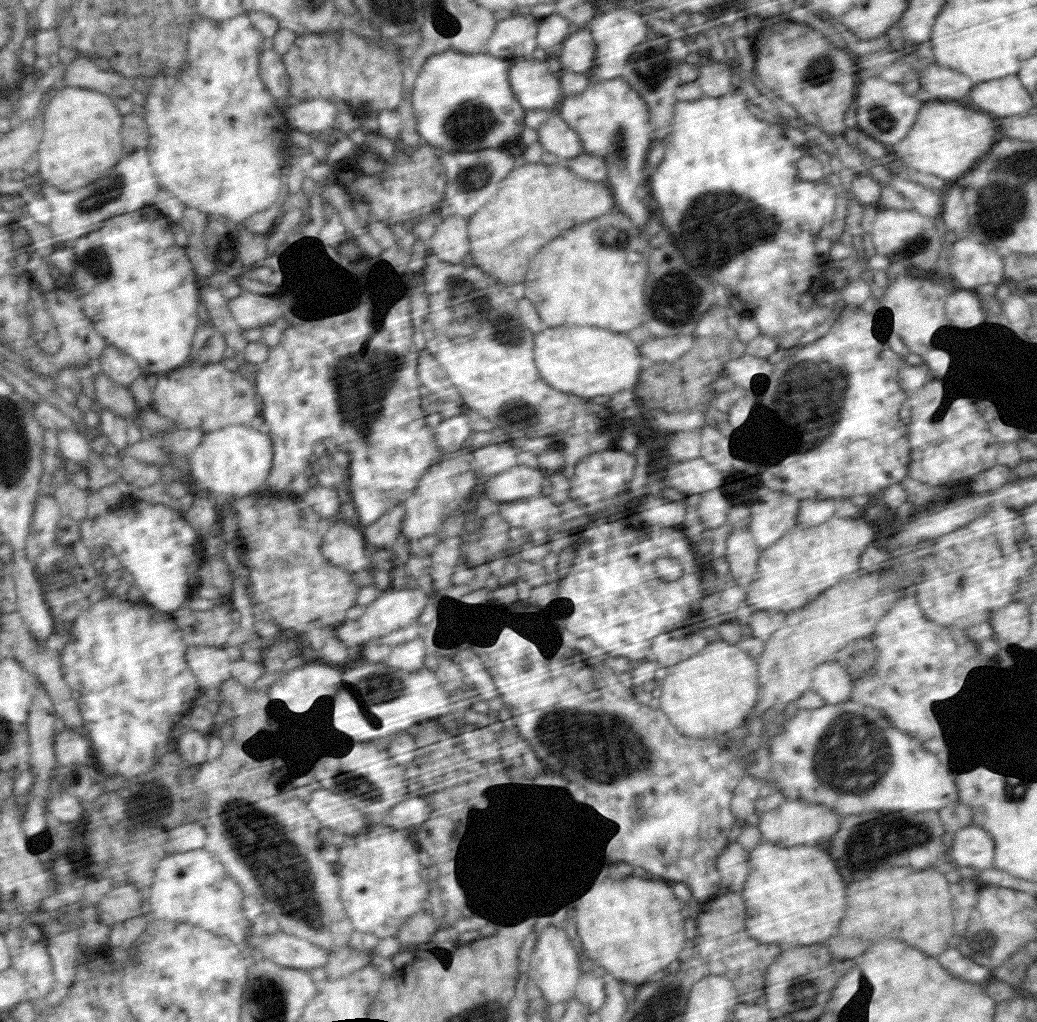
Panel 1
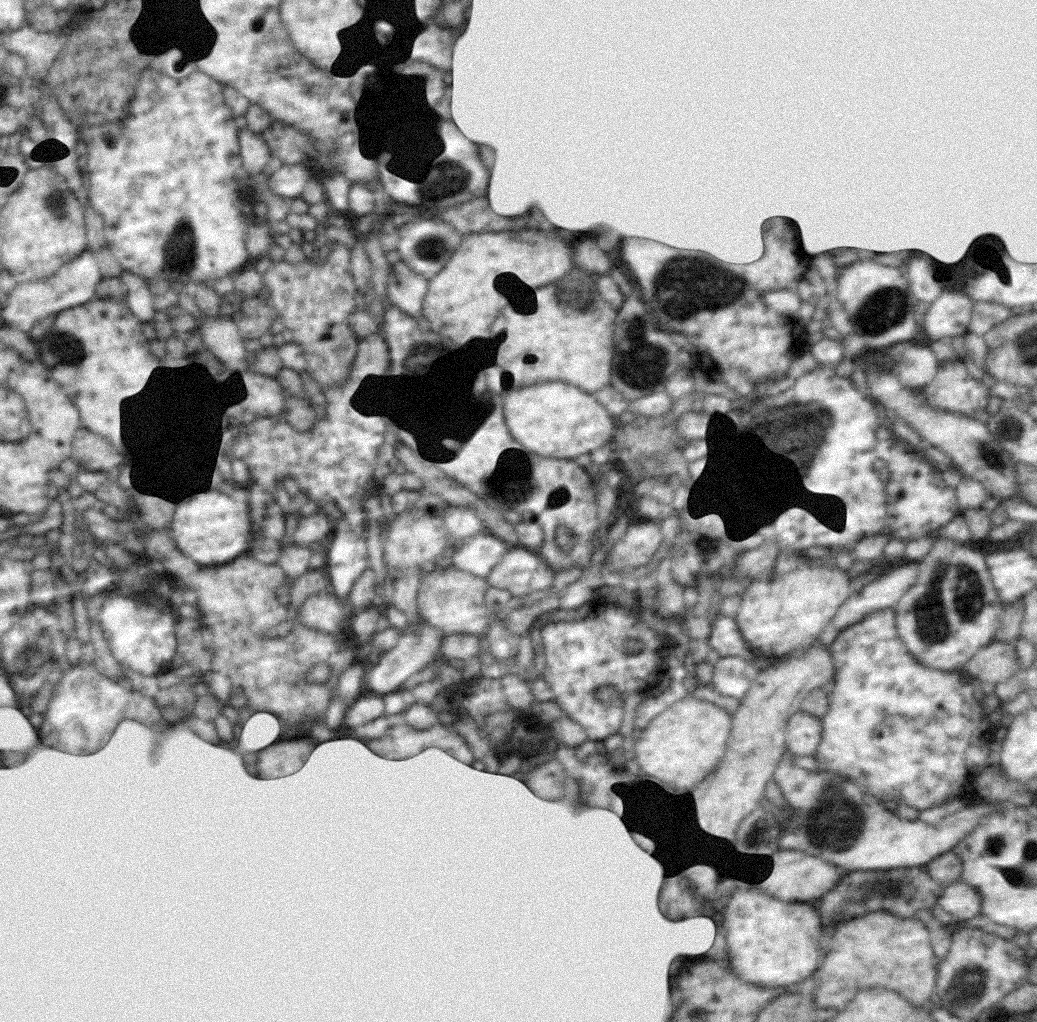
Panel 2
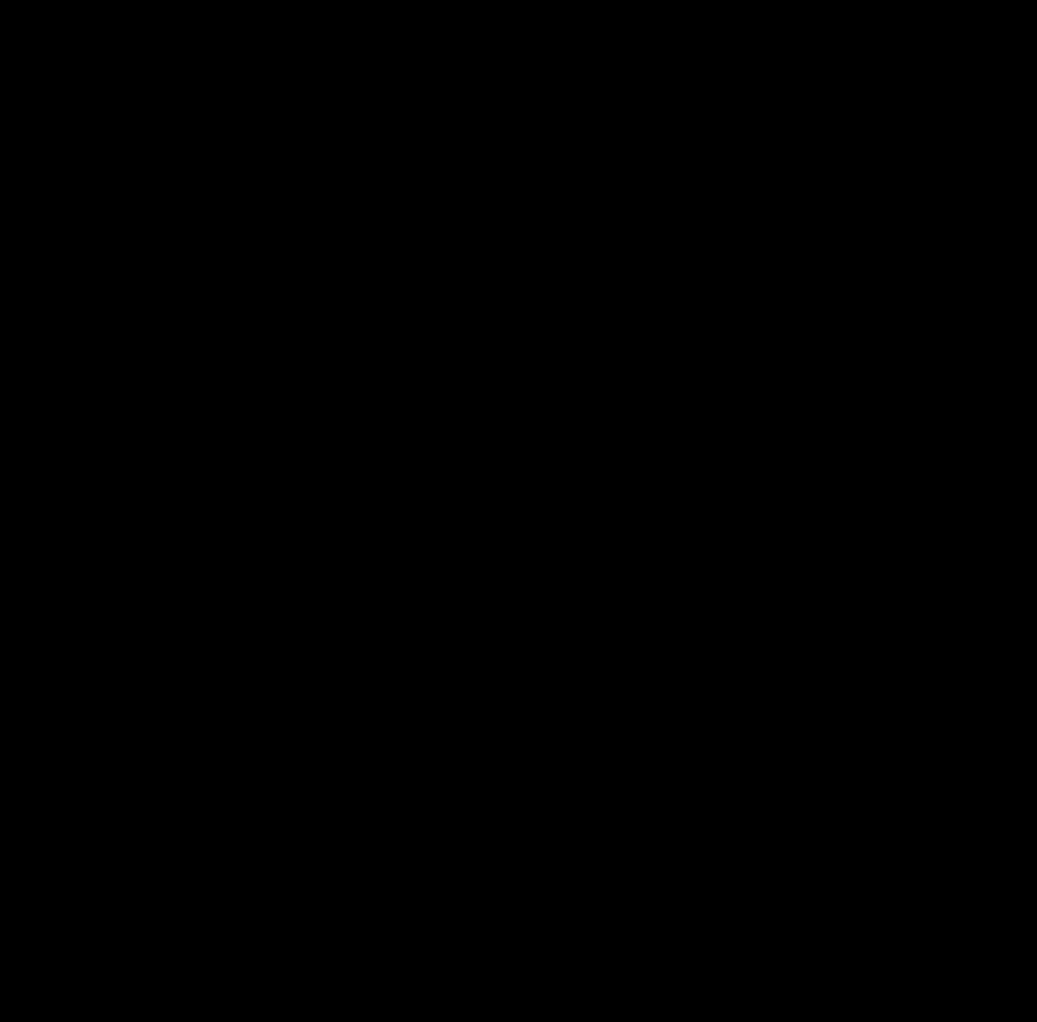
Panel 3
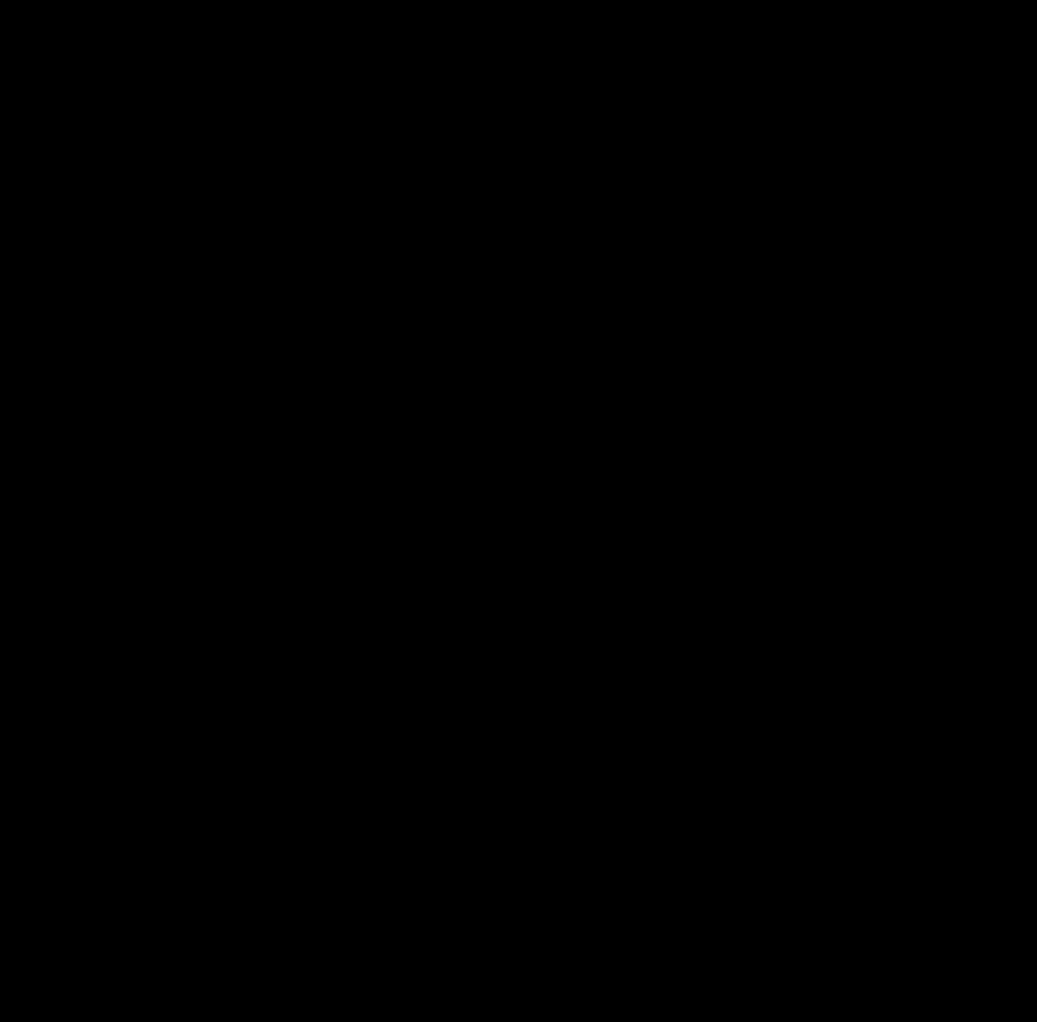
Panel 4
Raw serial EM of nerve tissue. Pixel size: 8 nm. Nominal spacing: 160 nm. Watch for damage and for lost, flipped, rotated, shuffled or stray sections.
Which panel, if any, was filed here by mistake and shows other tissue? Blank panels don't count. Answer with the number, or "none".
none

